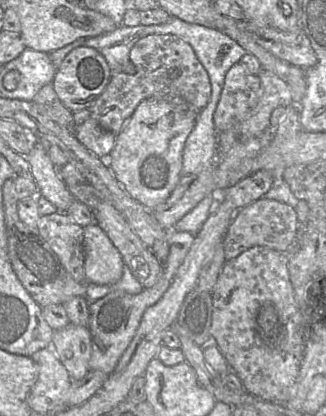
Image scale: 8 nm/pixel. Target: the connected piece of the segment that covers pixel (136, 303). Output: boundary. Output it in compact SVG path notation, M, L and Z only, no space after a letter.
M169 231L167 236L167 242L170 245L169 255L162 265L161 276L154 286L144 288L138 294L114 291L89 304L88 327L91 335L90 370L99 370L108 376L114 371L118 361L132 341L145 310L157 303L168 289L175 273L191 248L194 239L195 234L190 232Z

